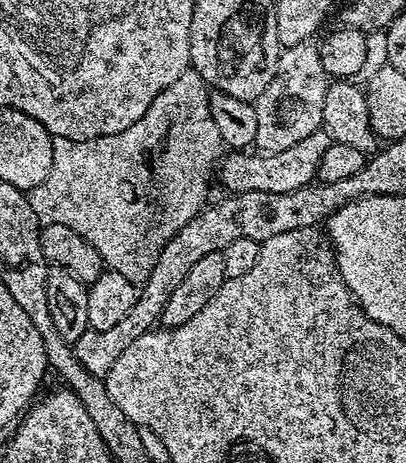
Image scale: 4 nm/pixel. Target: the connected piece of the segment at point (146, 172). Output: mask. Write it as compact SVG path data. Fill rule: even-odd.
M190 69L155 97L151 109L131 129L87 141L54 138L51 173L47 173L47 181L32 188L27 195L39 223L67 225L73 229L101 255L101 262L108 270L130 277L136 276L136 271L150 271L169 240L210 202L209 182L212 179L214 182L223 144L211 113L209 92L204 77Z

